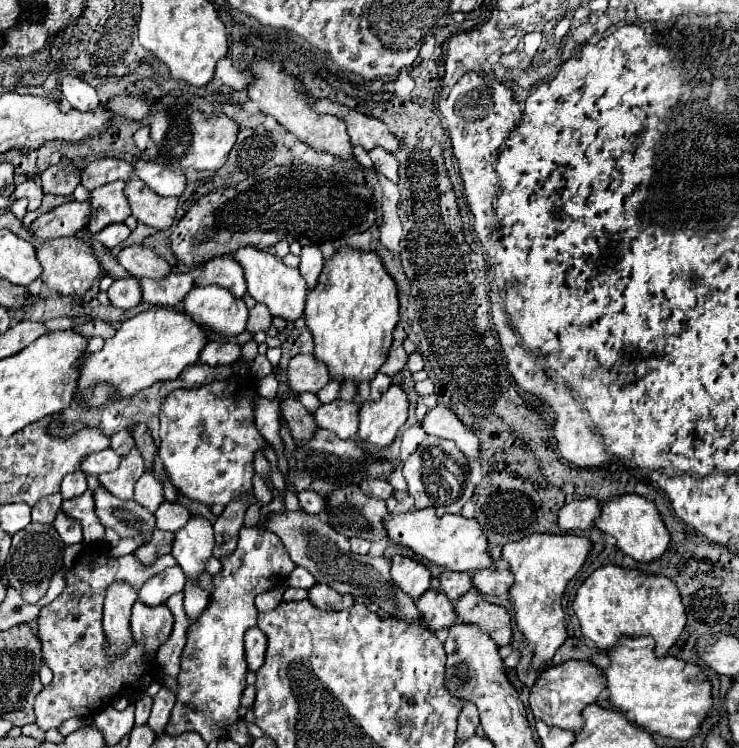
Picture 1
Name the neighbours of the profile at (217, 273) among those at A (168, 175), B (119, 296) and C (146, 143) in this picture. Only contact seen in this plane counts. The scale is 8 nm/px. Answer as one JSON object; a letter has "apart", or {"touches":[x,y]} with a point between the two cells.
{"A":"apart","B":"apart","C":"apart"}

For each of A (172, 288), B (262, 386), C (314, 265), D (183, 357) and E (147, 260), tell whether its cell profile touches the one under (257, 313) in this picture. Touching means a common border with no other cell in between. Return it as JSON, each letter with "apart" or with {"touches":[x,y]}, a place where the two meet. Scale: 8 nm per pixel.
{"A":"apart","B":"apart","C":"apart","D":"apart","E":"apart"}

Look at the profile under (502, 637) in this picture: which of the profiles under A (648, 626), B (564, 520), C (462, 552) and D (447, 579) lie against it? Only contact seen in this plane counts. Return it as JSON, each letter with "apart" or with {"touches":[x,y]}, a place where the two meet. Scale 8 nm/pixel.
{"A":"apart","B":"apart","C":"apart","D":{"touches":[463,594]}}

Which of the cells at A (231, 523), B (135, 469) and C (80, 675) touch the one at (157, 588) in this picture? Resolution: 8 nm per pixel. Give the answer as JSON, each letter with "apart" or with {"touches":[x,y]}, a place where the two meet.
{"A":"apart","B":"apart","C":{"touches":[155,574]}}

